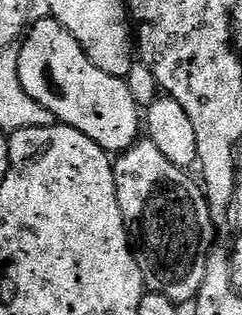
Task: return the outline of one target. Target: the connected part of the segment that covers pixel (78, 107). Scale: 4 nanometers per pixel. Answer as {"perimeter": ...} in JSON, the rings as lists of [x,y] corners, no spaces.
{"perimeter":[[[52,16],[39,18],[27,29],[21,39],[18,55],[18,71],[20,72],[20,84],[24,84],[24,92],[36,100],[36,104],[44,104],[48,112],[54,114],[55,119],[63,126],[71,126],[84,136],[96,140],[100,148],[108,152],[121,152],[126,150],[140,138],[140,108],[136,100],[132,100],[132,92],[128,92],[128,84],[125,80],[112,76],[108,72],[100,72],[92,60],[82,50],[82,45],[75,40],[72,32],[64,28]]]}

